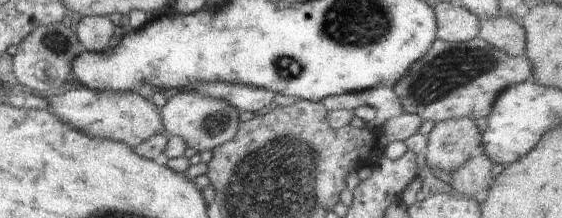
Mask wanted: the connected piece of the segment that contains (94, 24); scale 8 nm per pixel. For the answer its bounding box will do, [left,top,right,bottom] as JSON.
[75,16,114,53]

